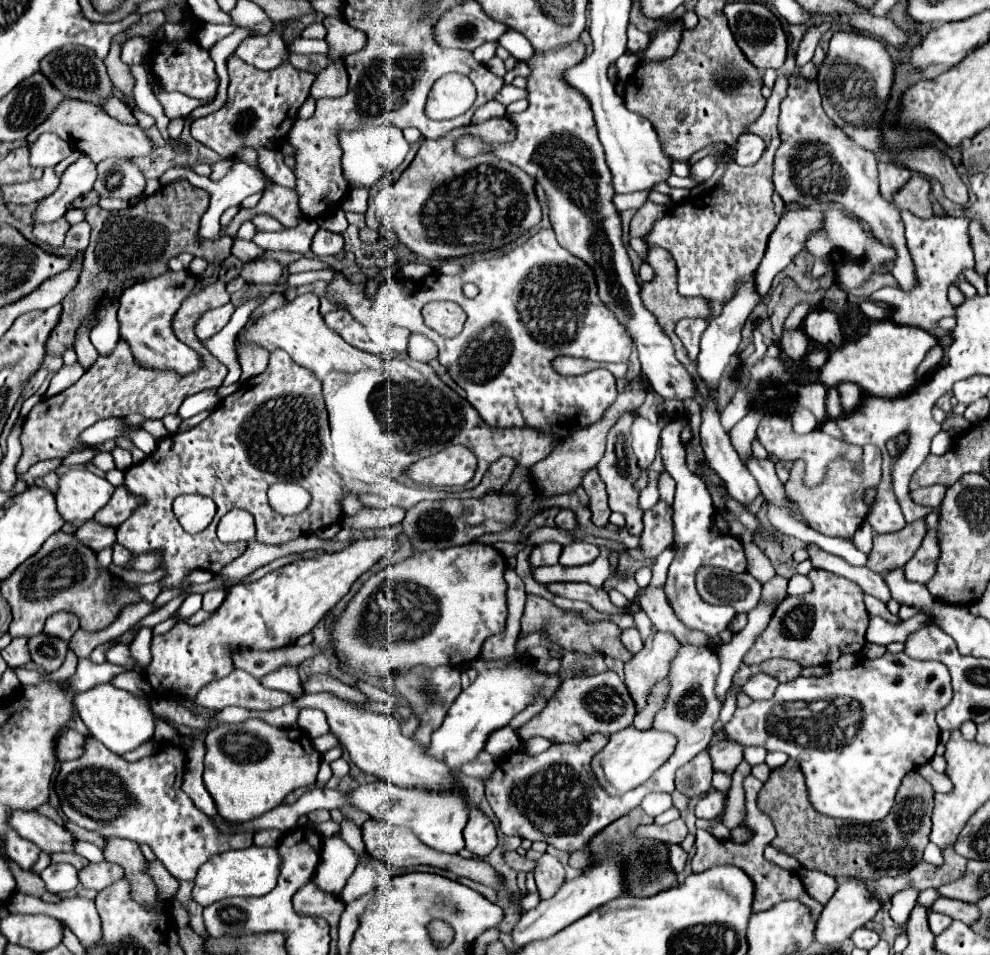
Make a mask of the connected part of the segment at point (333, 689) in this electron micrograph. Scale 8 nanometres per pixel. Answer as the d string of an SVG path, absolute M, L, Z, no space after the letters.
M317 674L313 678L309 678L305 684L303 684L305 692L331 692L333 696L339 696L341 700L349 700L349 702L369 702L369 698L359 692L357 688L351 688L331 676L323 676L323 674Z

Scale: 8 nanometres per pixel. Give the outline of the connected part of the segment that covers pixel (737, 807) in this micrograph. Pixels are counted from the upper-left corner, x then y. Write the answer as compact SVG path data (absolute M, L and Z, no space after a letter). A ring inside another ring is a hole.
M741 762L733 774L733 784L729 788L727 798L727 810L723 814L723 824L733 830L737 828L745 818L745 794L743 794L743 780L751 774L751 766L747 762Z

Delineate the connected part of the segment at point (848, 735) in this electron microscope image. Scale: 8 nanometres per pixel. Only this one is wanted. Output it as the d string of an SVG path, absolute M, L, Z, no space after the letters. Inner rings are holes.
M885 652L875 660L859 660L851 670L835 670L823 678L799 676L787 684L779 684L771 700L751 702L751 706L735 710L731 722L725 726L725 732L741 746L775 744L761 748L767 752L781 750L795 758L807 778L811 804L821 814L857 822L875 822L883 820L883 816L891 812L903 776L933 758L939 744L939 726L935 722L935 714L949 702L951 676L945 664L915 660L905 656L905 652Z

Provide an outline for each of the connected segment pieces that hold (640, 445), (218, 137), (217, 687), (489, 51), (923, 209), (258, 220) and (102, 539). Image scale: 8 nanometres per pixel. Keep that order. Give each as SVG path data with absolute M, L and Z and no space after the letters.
M635 414L635 420L631 424L631 436L633 436L633 452L639 460L639 466L643 468L643 474L637 482L637 488L643 490L647 484L647 466L653 462L657 448L659 448L659 424L651 424L647 418Z
M231 56L227 60L227 68L231 78L227 102L217 112L193 120L191 136L225 158L235 156L235 150L241 146L263 146L275 150L281 138L287 136L293 122L297 120L297 110L307 100L315 74L299 72L289 62L277 66L275 70L261 72L237 56Z
M233 670L229 676L215 680L199 690L195 704L207 710L223 710L225 706L241 706L249 710L279 708L293 698L281 690L269 690L259 684L257 678L243 670Z
M489 42L489 44L479 46L477 50L473 50L473 56L475 56L475 60L479 64L487 64L495 56L495 42Z
M911 176L909 182L895 192L893 202L899 210L911 210L921 218L933 216L929 200L929 182L923 176Z
M259 214L259 216L255 216L251 222L253 222L253 224L257 226L257 230L261 230L261 232L277 232L277 230L283 228L279 220L275 220L273 216L267 216L267 214Z
M89 520L77 528L75 538L81 540L83 544L87 544L91 550L101 552L103 548L115 544L115 530L117 528L113 528L113 526L101 526L99 522Z

